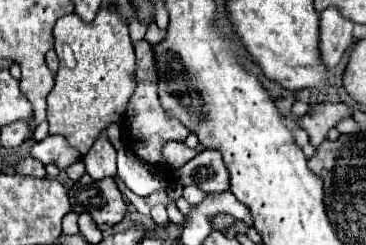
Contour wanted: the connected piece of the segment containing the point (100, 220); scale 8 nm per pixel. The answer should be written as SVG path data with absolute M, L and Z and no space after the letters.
M84 175L68 189L68 197L74 211L92 215L100 229L120 223L126 215L126 201L110 177L94 181L90 175Z

